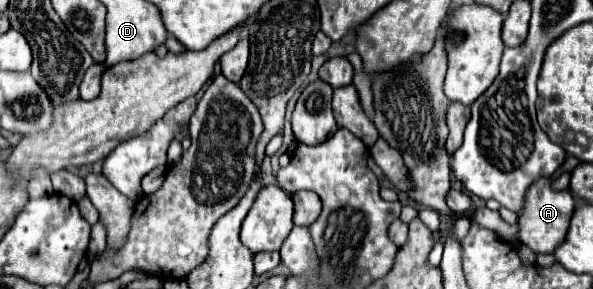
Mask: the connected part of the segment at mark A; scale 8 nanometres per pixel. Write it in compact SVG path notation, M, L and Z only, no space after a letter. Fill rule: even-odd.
M547 177L537 179L527 191L527 201L525 201L523 213L519 215L519 241L537 255L553 253L553 249L557 249L557 245L561 245L561 241L565 241L565 233L569 229L573 211L575 211L575 201L569 191L553 193L551 179L547 179Z

